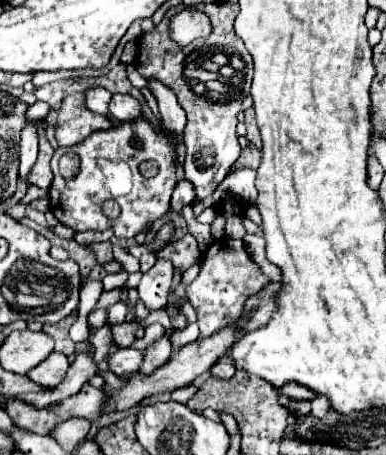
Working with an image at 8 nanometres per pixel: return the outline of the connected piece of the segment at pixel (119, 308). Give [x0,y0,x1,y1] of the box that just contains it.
[106,302,126,326]

